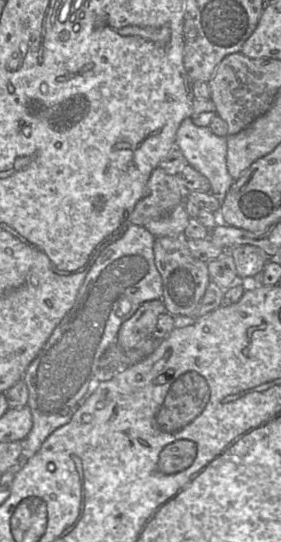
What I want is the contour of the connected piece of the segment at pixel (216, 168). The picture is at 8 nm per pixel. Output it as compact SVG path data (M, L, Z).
M191 118L184 119L176 133L175 148L209 180L210 192L221 203L234 182L226 164L227 146L227 137L216 136L209 127L196 126Z

